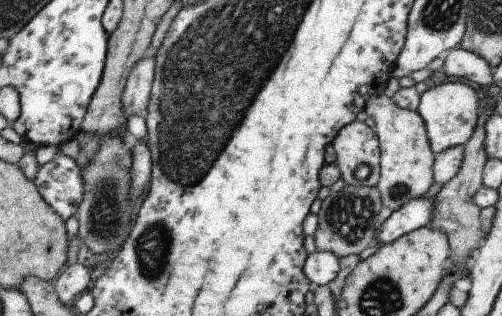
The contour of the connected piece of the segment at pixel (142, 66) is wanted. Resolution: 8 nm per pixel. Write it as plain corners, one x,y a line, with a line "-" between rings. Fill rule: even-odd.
142,58
129,72
120,97
121,113
126,120
132,115
143,115
146,112
153,70
153,59

